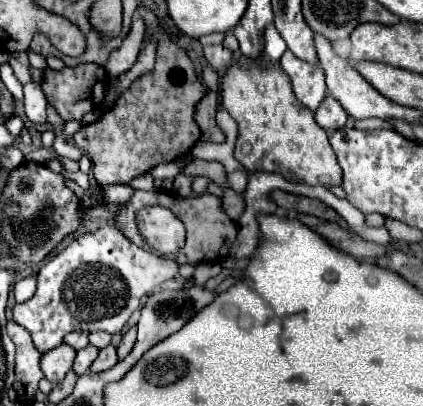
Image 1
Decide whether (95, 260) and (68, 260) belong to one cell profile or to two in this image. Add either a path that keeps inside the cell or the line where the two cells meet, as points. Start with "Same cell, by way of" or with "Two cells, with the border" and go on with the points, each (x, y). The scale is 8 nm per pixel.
Same cell, by way of (81, 250)

